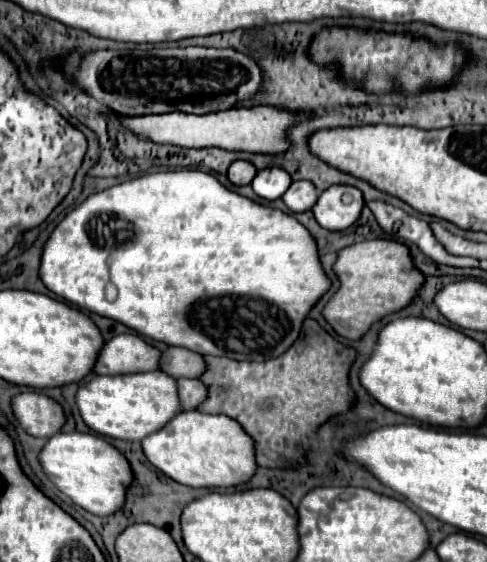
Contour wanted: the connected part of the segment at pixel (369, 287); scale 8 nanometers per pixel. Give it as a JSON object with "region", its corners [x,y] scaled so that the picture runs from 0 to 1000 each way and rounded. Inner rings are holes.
{"region":[[[789,423],[743,427],[694,445],[682,480],[698,498],[698,512],[665,544],[661,562],[690,594],[715,605],[735,605],[760,577],[830,548],[871,502],[871,491],[846,473],[834,434]]]}

